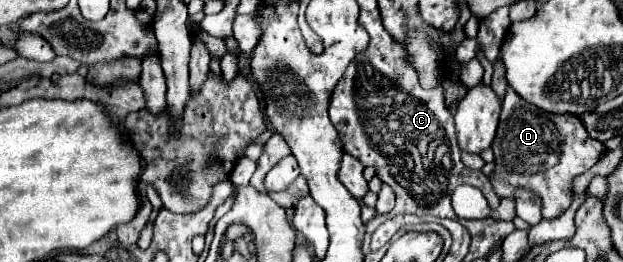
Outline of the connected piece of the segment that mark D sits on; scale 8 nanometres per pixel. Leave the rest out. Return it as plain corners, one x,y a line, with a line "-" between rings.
507,88
507,96
503,98
501,122
493,142
493,152
497,156
497,166
489,176
499,198
513,198
513,190
517,186
525,188
547,188
541,194
543,198
543,214
547,218
561,216
573,202
573,180
587,172
597,160
607,152
605,144
593,140
583,122
573,114
547,114
537,106
529,106

